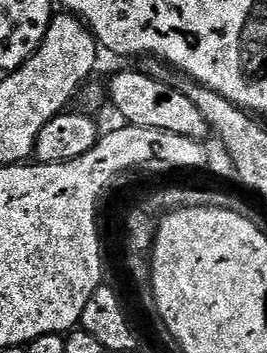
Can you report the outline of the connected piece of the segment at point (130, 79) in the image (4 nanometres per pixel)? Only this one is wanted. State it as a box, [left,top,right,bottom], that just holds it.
[110,69,207,141]

